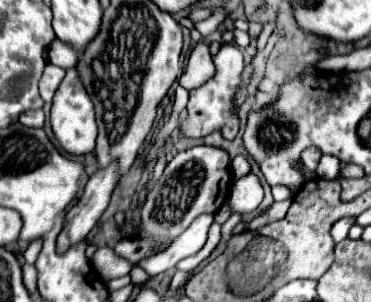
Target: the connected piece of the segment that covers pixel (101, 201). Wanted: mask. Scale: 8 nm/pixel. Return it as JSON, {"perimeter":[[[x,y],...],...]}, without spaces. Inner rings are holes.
{"perimeter":[[[116,167],[96,171],[88,179],[82,197],[64,217],[64,227],[56,239],[56,249],[60,253],[66,253],[72,245],[88,237],[88,233],[96,227],[98,219],[106,211],[116,183],[118,183]]]}

